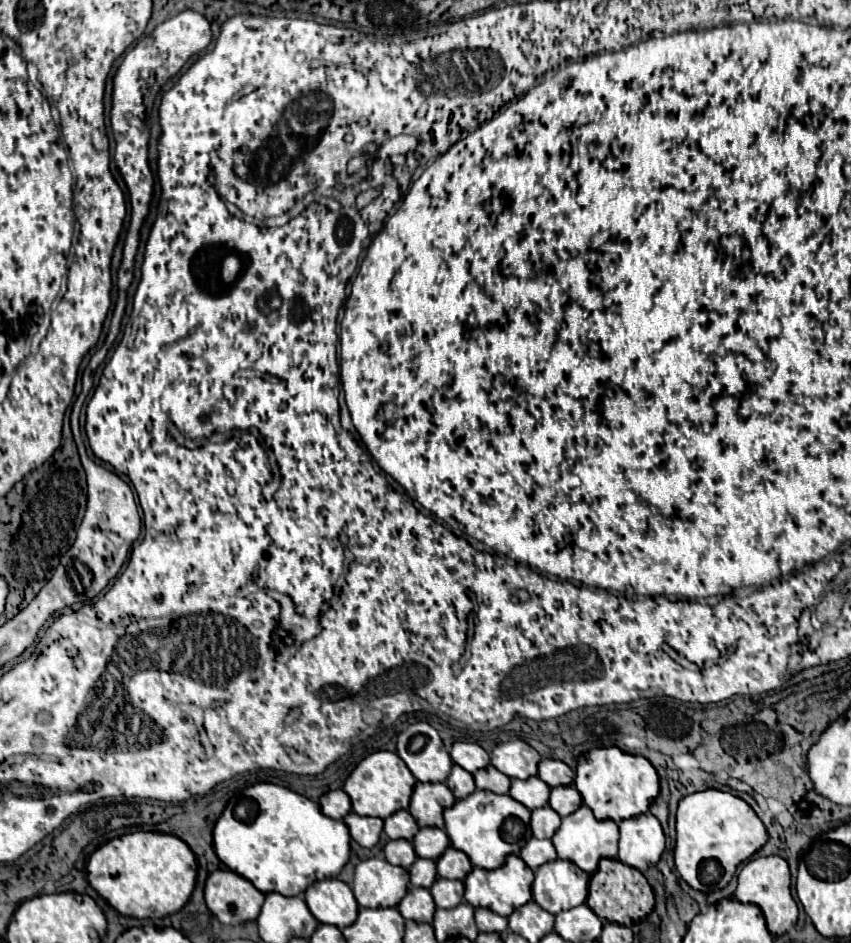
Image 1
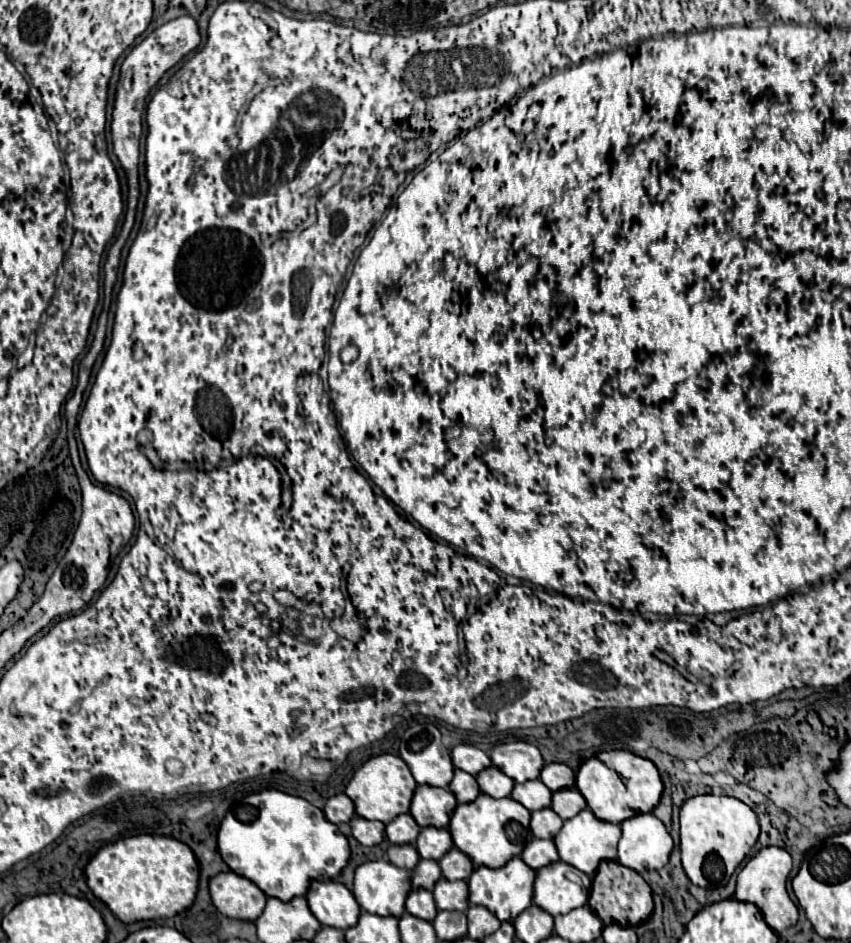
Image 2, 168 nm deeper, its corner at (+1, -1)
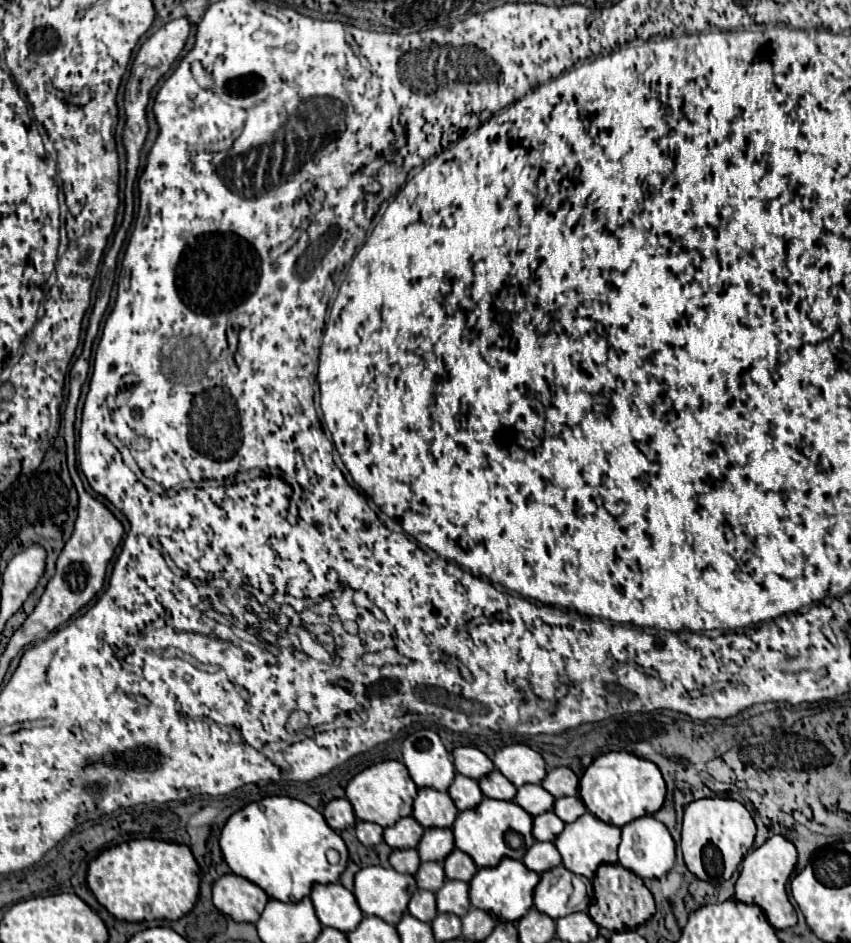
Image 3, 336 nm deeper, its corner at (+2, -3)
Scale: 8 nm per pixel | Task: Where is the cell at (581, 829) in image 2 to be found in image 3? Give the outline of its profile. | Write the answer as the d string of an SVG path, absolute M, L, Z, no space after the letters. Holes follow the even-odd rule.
M584 813L574 823L568 823L560 837L556 839L556 849L562 855L562 863L572 873L584 875L588 879L594 879L596 869L606 863L618 863L618 849L620 845L620 829L614 825L608 825L600 821L598 817L592 817L592 813Z

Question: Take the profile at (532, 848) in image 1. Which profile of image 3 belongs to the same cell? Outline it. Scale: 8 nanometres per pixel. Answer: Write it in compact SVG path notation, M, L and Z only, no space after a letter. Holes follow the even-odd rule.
M536 841L524 855L524 865L536 873L544 873L548 869L554 869L562 863L562 857L554 843L540 843Z

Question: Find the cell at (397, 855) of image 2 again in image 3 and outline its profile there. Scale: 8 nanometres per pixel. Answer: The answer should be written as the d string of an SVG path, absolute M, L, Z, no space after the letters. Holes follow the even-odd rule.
M394 849L390 855L390 865L398 873L408 873L414 875L420 867L420 857L416 849Z

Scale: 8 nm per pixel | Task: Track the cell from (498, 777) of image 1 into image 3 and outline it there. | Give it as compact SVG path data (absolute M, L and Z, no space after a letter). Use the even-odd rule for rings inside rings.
M492 771L488 773L488 777L482 777L480 781L480 789L486 797L490 799L502 799L502 801L512 801L516 795L516 787L500 773L500 771Z

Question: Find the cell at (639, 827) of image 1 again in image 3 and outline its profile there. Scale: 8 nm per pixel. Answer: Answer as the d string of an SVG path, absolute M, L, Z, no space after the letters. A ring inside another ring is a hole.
M646 815L636 821L630 821L628 825L621 828L621 843L618 847L618 857L620 865L626 867L628 871L636 873L642 879L652 879L652 877L662 877L668 873L674 863L676 863L676 845L666 829L664 823L660 823L656 817Z

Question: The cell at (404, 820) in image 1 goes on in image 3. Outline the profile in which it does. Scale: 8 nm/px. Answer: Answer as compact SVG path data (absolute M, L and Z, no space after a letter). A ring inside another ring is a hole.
M402 817L396 825L384 829L384 841L392 849L414 849L420 843L424 827L414 817Z

